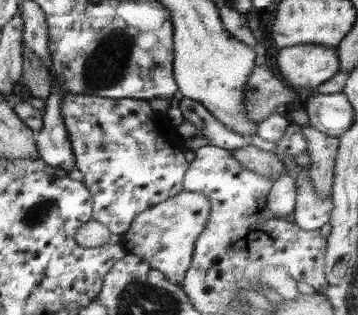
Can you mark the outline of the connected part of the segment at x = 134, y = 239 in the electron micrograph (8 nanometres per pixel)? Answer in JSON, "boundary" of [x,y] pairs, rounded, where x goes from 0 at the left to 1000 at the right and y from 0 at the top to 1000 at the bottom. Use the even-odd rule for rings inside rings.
{"boundary":[[[503,606],[492,622],[453,638],[380,686],[363,724],[341,746],[344,784],[355,806],[394,813],[416,832],[419,848],[453,860],[469,889],[503,902],[514,889],[520,860],[531,851],[545,768],[578,714],[587,670],[584,629],[567,610]]]}

